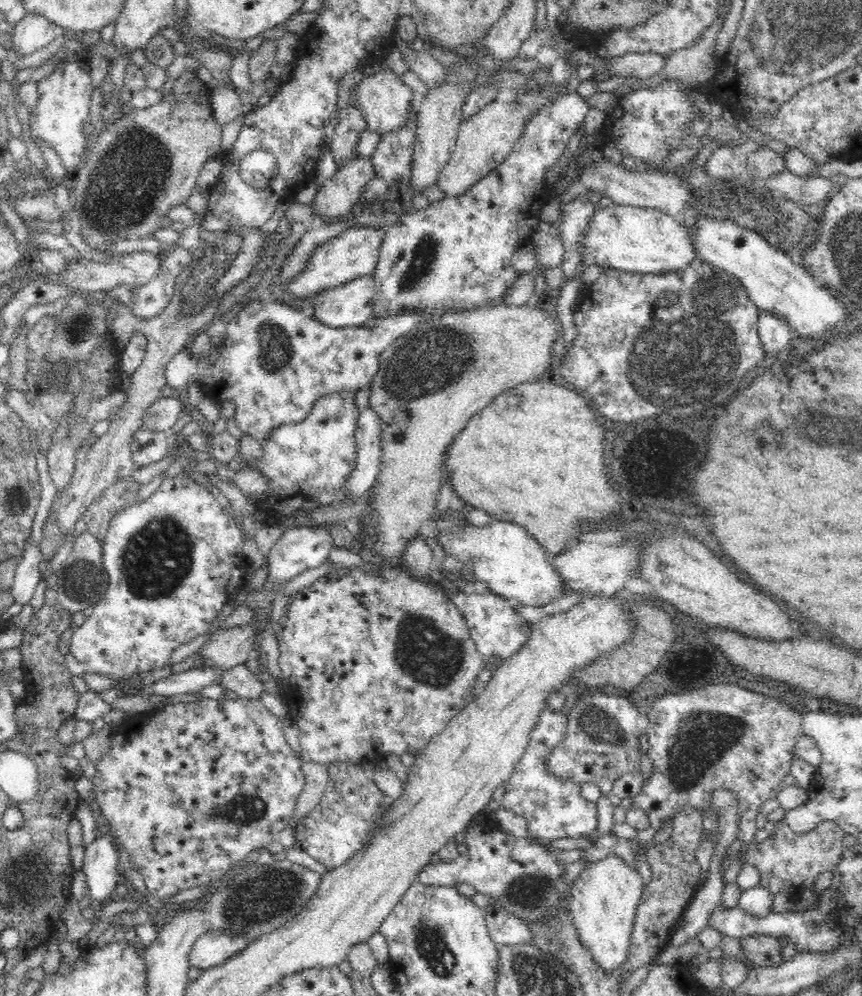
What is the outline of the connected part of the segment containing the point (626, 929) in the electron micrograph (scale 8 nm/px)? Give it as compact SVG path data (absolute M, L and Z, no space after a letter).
M618 856L590 863L568 890L569 912L582 947L590 951L594 961L605 972L612 974L616 968L626 963L629 954L630 936L641 897L646 892L646 884L639 868L630 868L629 864Z

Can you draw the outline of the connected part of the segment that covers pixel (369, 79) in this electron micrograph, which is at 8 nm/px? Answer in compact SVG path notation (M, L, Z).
M374 66L371 74L360 80L355 88L355 100L352 103L364 115L368 131L382 136L398 130L398 127L402 128L407 123L410 116L408 110L415 104L413 90L402 82L401 77L394 71Z

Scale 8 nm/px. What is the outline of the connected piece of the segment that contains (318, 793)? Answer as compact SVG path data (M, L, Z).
M303 761L301 769L305 781L302 792L297 798L296 810L290 818L291 829L296 826L298 821L307 818L311 811L318 806L329 781L328 764Z

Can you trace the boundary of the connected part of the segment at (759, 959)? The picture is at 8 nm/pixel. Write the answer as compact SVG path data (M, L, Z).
M752 934L740 938L745 958L756 967L779 967L782 961L782 944L778 937L769 934Z

